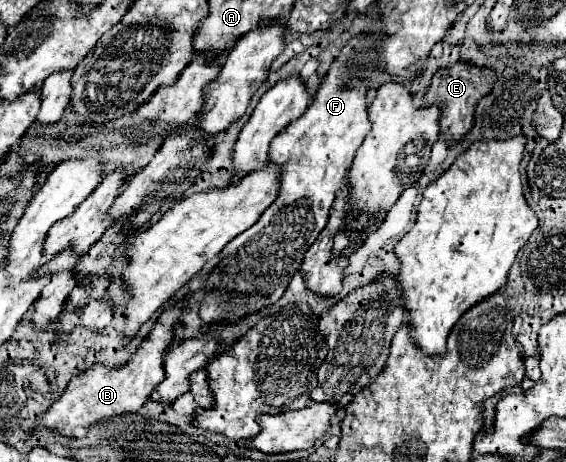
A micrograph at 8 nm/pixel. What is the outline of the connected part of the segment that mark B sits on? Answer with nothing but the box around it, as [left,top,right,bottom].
[33,304,183,438]

